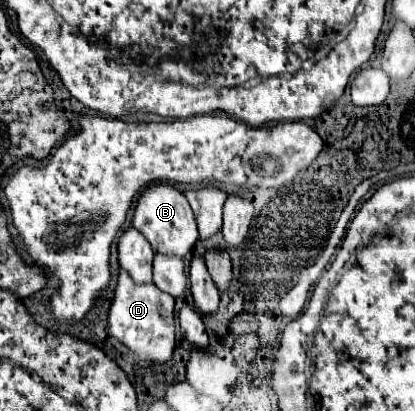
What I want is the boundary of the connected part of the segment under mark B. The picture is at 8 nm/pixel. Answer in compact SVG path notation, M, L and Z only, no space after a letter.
M165 183L151 185L149 189L141 193L137 207L135 207L133 225L149 239L153 251L165 253L165 255L185 257L193 249L195 241L199 239L195 215L193 215L189 201L179 189L175 189L173 185L165 185Z

